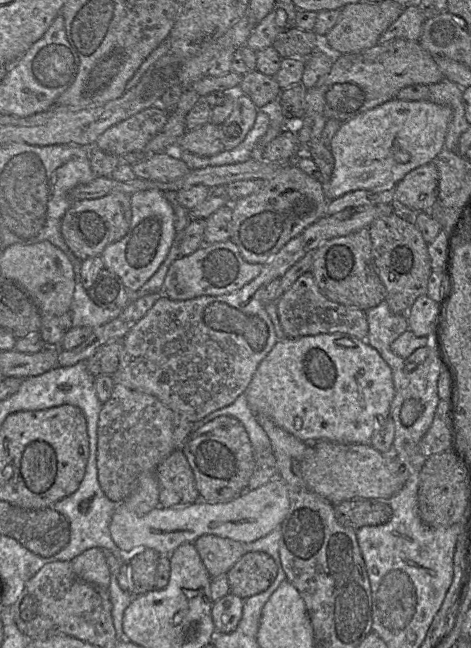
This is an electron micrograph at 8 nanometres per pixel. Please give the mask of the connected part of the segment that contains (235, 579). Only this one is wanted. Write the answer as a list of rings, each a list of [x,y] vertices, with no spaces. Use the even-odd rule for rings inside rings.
[[[246,552],[227,572],[229,590],[245,600],[265,591],[277,575],[277,565],[265,552]]]

